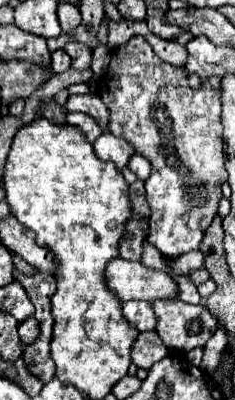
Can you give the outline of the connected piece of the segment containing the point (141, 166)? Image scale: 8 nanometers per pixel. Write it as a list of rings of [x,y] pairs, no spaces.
[[[134,153],[134,157],[130,157],[128,167],[130,167],[130,171],[134,171],[134,173],[138,175],[138,179],[142,179],[142,181],[150,175],[150,169],[152,169],[150,161],[146,161],[146,157],[142,157],[140,153]]]

